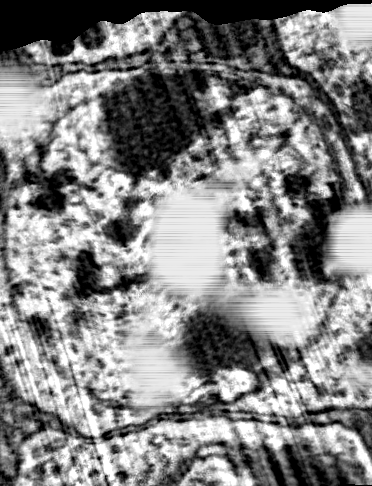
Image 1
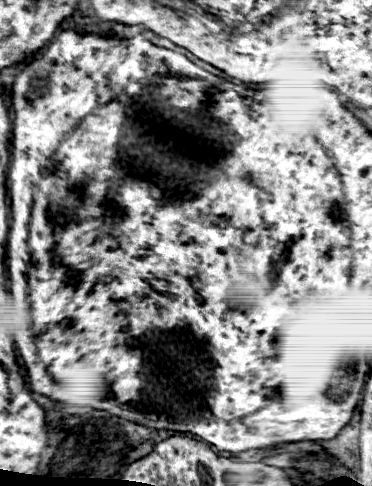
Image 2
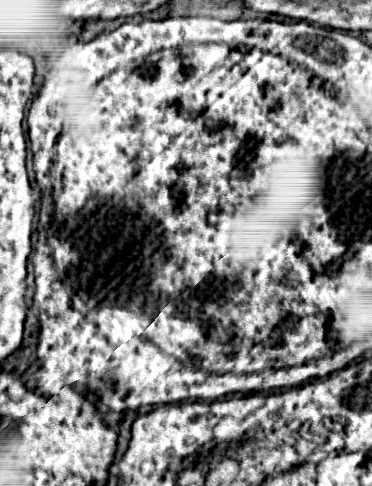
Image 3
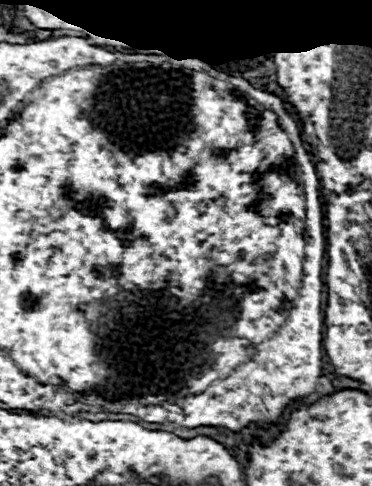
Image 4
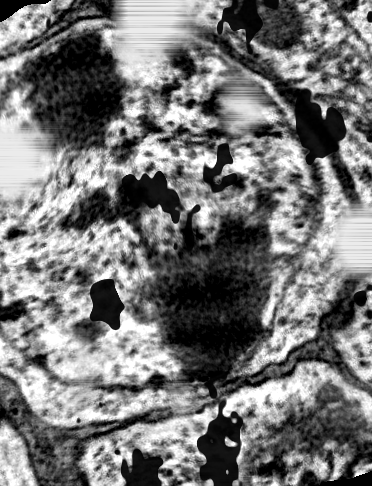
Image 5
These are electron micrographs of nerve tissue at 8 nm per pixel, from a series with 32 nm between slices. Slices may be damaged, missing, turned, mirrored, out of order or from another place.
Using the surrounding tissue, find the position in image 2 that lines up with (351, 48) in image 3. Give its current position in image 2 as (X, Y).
(340, 412)

